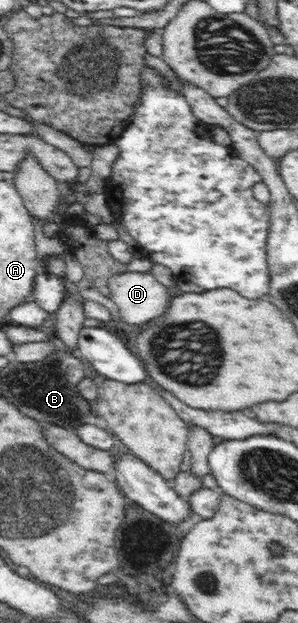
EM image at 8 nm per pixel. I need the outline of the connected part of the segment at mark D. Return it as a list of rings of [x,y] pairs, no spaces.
[[[150,272],[119,273],[110,277],[108,285],[108,297],[118,306],[121,319],[130,325],[156,320],[170,305],[169,289]]]

